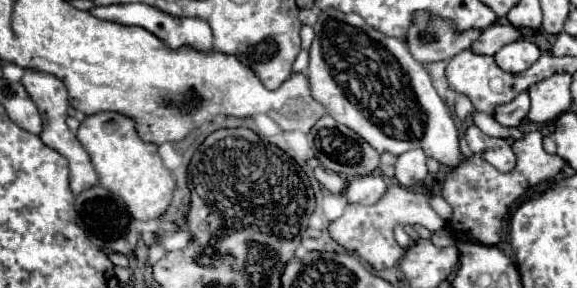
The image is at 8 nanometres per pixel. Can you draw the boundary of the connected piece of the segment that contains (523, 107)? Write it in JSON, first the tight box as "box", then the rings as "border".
{"box":[494,92,530,126],"border":[[[522,92],[512,102],[504,104],[504,106],[496,106],[494,120],[502,126],[520,126],[520,122],[524,120],[528,108],[530,108],[528,92]]]}

